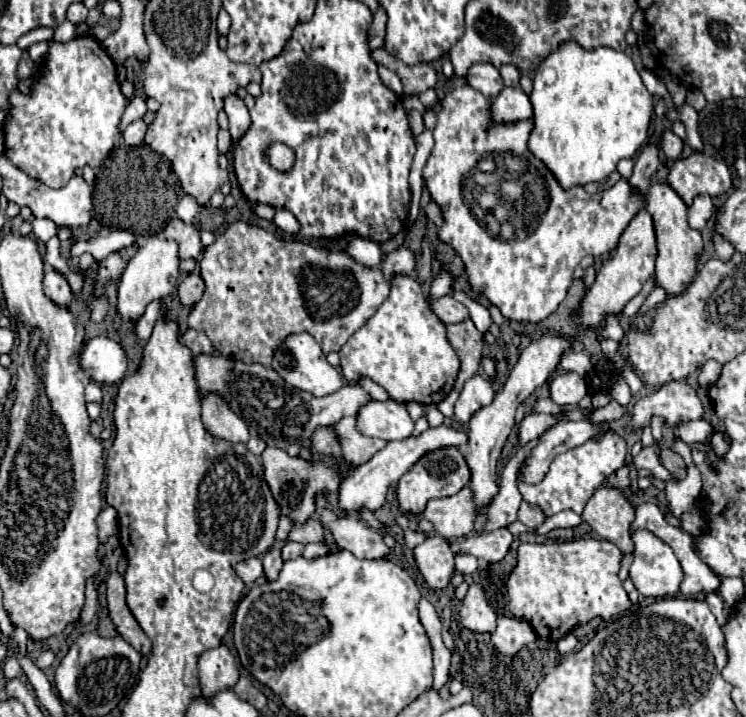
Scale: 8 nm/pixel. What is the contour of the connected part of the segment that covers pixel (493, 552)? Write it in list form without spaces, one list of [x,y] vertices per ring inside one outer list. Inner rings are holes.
[[[496,529],[492,533],[482,533],[476,537],[468,537],[464,541],[452,541],[452,551],[472,553],[476,559],[484,563],[498,563],[504,559],[512,543],[512,535],[508,529]]]

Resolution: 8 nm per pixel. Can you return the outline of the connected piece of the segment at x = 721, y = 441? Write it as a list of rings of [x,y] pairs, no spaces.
[[[716,431],[714,433],[714,437],[710,439],[710,445],[712,445],[712,449],[714,449],[714,453],[716,453],[716,457],[718,459],[724,459],[726,457],[726,453],[728,453],[728,439],[726,439],[726,435],[722,435],[720,431]]]

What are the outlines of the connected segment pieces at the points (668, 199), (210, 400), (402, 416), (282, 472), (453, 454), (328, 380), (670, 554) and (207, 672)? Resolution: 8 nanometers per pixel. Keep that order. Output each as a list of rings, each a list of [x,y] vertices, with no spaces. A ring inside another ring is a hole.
[[[652,181],[646,193],[646,211],[654,219],[654,231],[658,241],[658,259],[656,259],[656,283],[664,287],[670,295],[678,295],[692,279],[696,271],[696,259],[702,251],[702,235],[696,229],[690,229],[686,221],[686,203],[680,195],[662,181]]]
[[[214,391],[202,395],[202,423],[210,433],[234,443],[246,443],[250,439],[248,427],[232,407]]]
[[[370,401],[362,413],[358,413],[358,429],[368,437],[378,437],[384,441],[406,439],[414,431],[414,421],[402,403]]]
[[[266,449],[262,453],[264,463],[264,477],[270,485],[270,491],[274,499],[280,505],[282,515],[290,515],[296,525],[302,525],[302,521],[310,519],[314,515],[314,497],[324,491],[336,491],[340,485],[340,473],[338,469],[330,469],[328,463],[308,463],[300,457],[290,457],[282,449]]]
[[[456,447],[438,449],[434,453],[426,453],[426,457],[422,457],[422,461],[414,465],[414,469],[410,469],[406,475],[400,477],[398,489],[396,489],[398,503],[404,511],[422,513],[422,509],[426,507],[430,499],[448,497],[450,493],[458,493],[464,485],[468,485],[468,481],[470,481],[470,471],[468,471],[468,465],[462,453]]]
[[[300,333],[300,335],[288,337],[288,339],[282,343],[282,347],[278,349],[278,353],[274,353],[272,369],[274,369],[278,375],[282,375],[282,379],[284,379],[288,385],[294,385],[296,389],[308,391],[308,393],[312,393],[312,395],[316,395],[316,397],[324,397],[324,395],[336,393],[336,391],[344,385],[342,373],[326,361],[326,355],[322,353],[320,345],[318,345],[318,343],[314,341],[314,337],[310,337],[308,333]]]
[[[638,531],[632,535],[634,539],[634,561],[630,567],[630,579],[634,587],[644,595],[644,597],[674,597],[680,591],[680,581],[682,581],[682,567],[674,555],[674,551],[654,537],[650,531]]]
[[[220,643],[218,647],[204,651],[198,663],[198,675],[204,697],[212,697],[224,687],[234,687],[240,671],[228,645]]]

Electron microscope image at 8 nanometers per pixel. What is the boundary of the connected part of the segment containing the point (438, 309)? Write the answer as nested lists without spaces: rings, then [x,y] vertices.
[[[444,295],[442,299],[434,301],[434,313],[438,315],[440,321],[444,323],[460,323],[470,317],[466,305],[456,301],[452,295]]]

